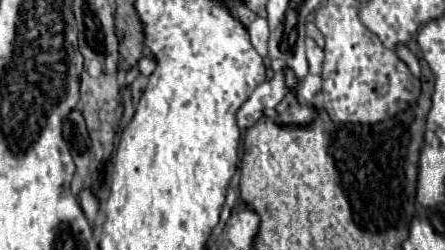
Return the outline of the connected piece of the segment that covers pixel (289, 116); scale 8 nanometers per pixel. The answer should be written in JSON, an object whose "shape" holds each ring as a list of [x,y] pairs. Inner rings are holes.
{"shape":[[[293,91],[277,105],[277,111],[279,111],[279,123],[287,125],[307,125],[315,117],[313,105],[299,105]]]}

